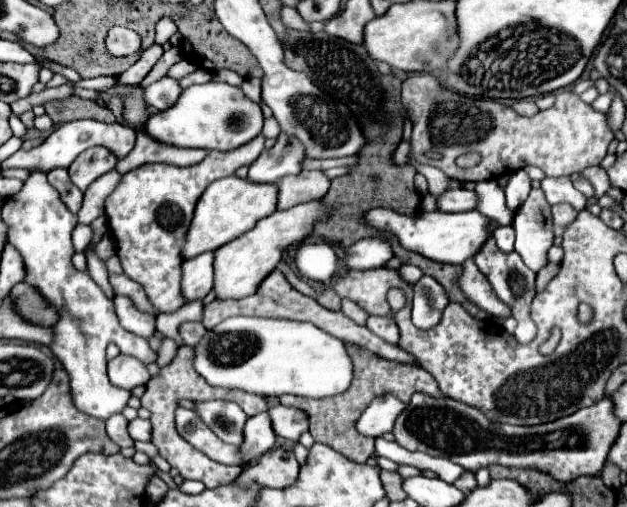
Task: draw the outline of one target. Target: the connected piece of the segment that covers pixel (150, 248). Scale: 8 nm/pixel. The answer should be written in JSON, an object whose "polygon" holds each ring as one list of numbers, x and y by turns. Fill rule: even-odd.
{"polygon":[[258,135,236,151,210,151,202,163,190,167,174,167,164,163,142,165,128,171,120,185,106,197,104,211,124,273,144,287,158,313,176,311,184,305,180,295,180,247,190,227,196,201,212,181,230,177,236,173,236,169,254,163,262,149,264,135]]}

